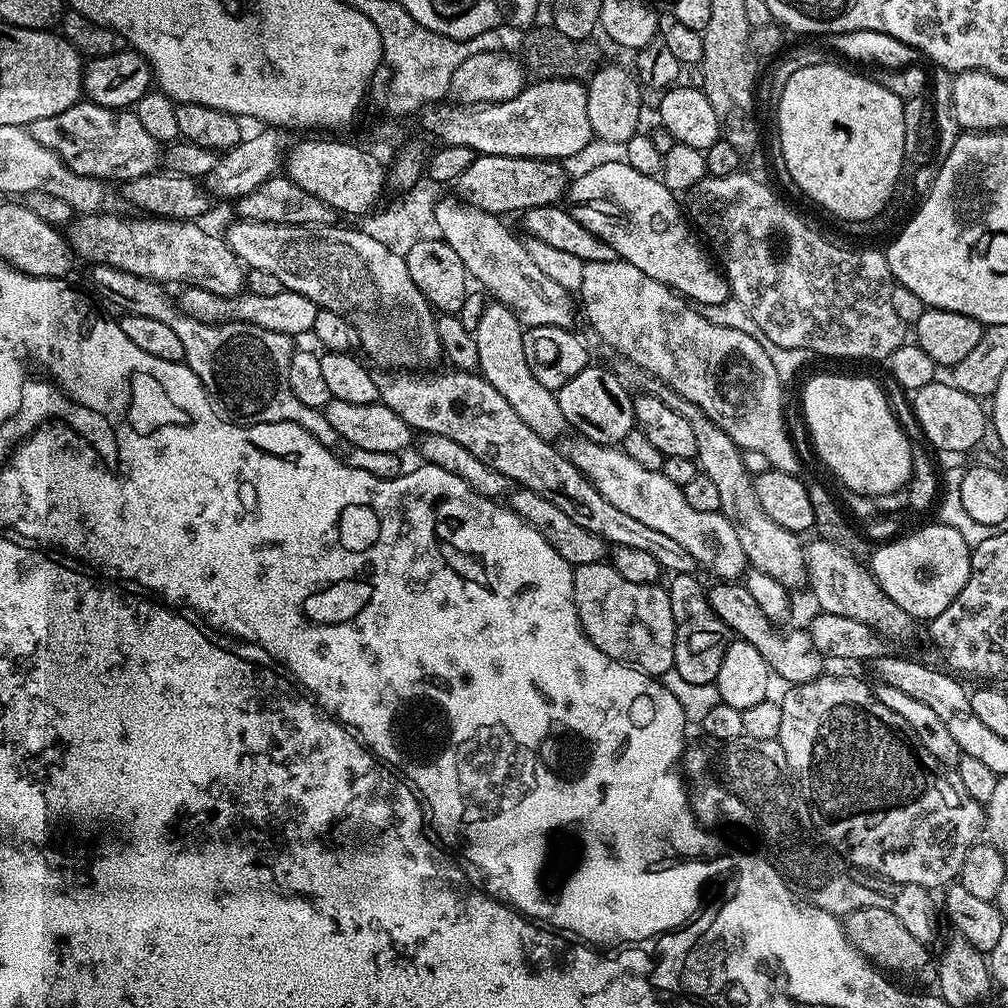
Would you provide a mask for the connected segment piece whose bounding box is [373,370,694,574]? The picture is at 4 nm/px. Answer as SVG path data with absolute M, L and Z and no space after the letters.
M412 370L375 371L373 377L379 401L399 412L413 431L442 434L458 442L458 446L466 446L474 458L490 466L490 470L498 470L498 474L505 476L513 485L541 494L547 493L547 488L564 492L565 498L572 500L563 505L566 514L570 514L578 526L586 526L586 530L598 534L609 545L646 550L646 554L658 558L665 573L691 573L693 558L679 542L674 542L674 538L646 526L644 522L635 521L630 514L622 514L618 506L610 506L580 469L575 468L565 455L560 453L559 456L545 437L526 426L526 422L514 414L514 406L510 406L510 402L506 402L506 398L502 398L502 394L498 394L498 390L494 390L494 386L490 386L483 376L476 372L447 371L441 376Z

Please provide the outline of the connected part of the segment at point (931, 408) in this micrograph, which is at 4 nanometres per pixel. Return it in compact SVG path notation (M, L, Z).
M933 382L911 393L912 412L924 431L923 439L933 449L941 448L944 452L968 452L979 445L984 432L990 425L989 417L977 397L958 390L950 382Z

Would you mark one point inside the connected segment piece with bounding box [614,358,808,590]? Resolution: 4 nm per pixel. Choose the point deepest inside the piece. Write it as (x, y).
(770, 549)

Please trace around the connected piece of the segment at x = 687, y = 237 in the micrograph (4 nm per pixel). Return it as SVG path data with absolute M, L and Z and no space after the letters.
M616 160L582 173L567 185L566 200L572 203L572 217L614 248L619 259L638 266L646 278L662 282L693 305L726 303L730 298L727 279L710 259L705 245L692 237L693 229L680 224L677 197L669 192L663 179L638 174L629 164Z

